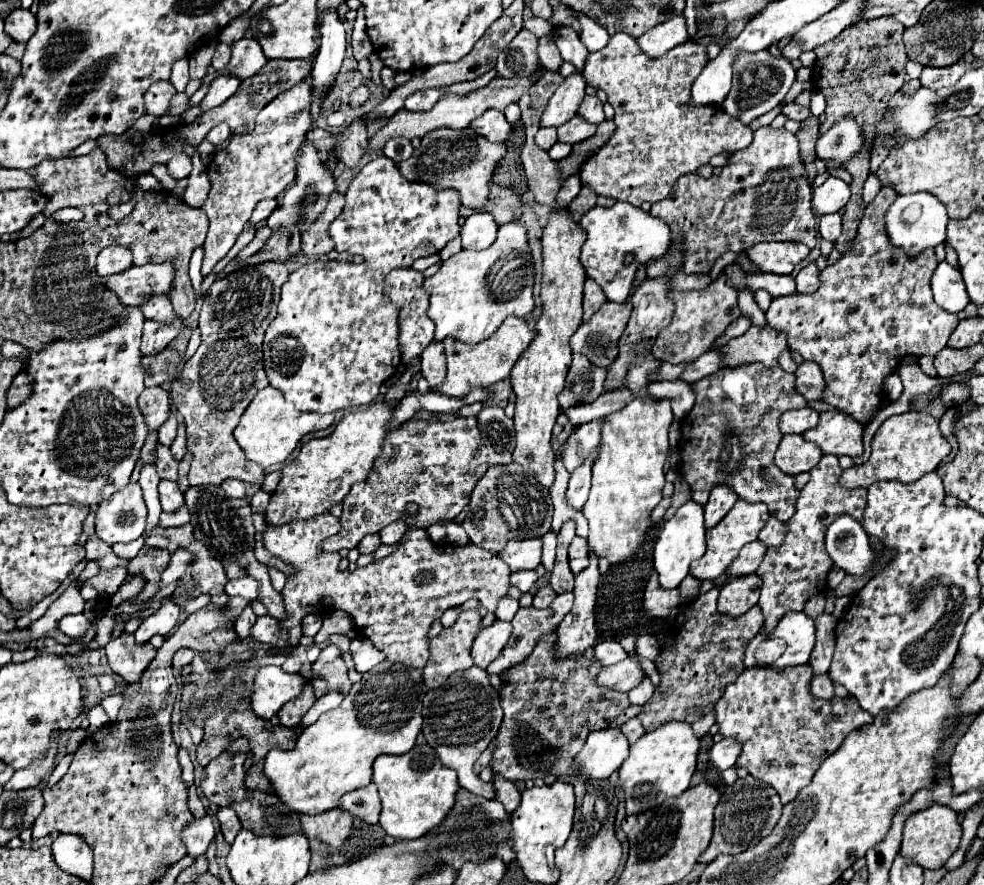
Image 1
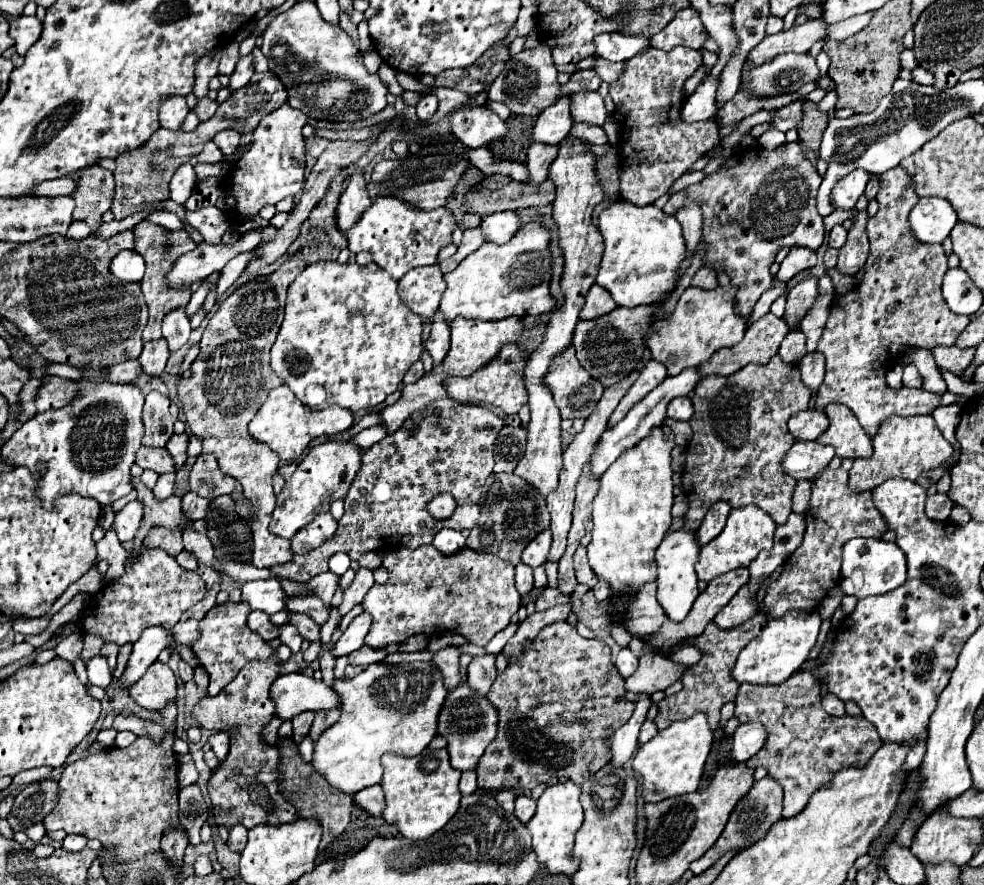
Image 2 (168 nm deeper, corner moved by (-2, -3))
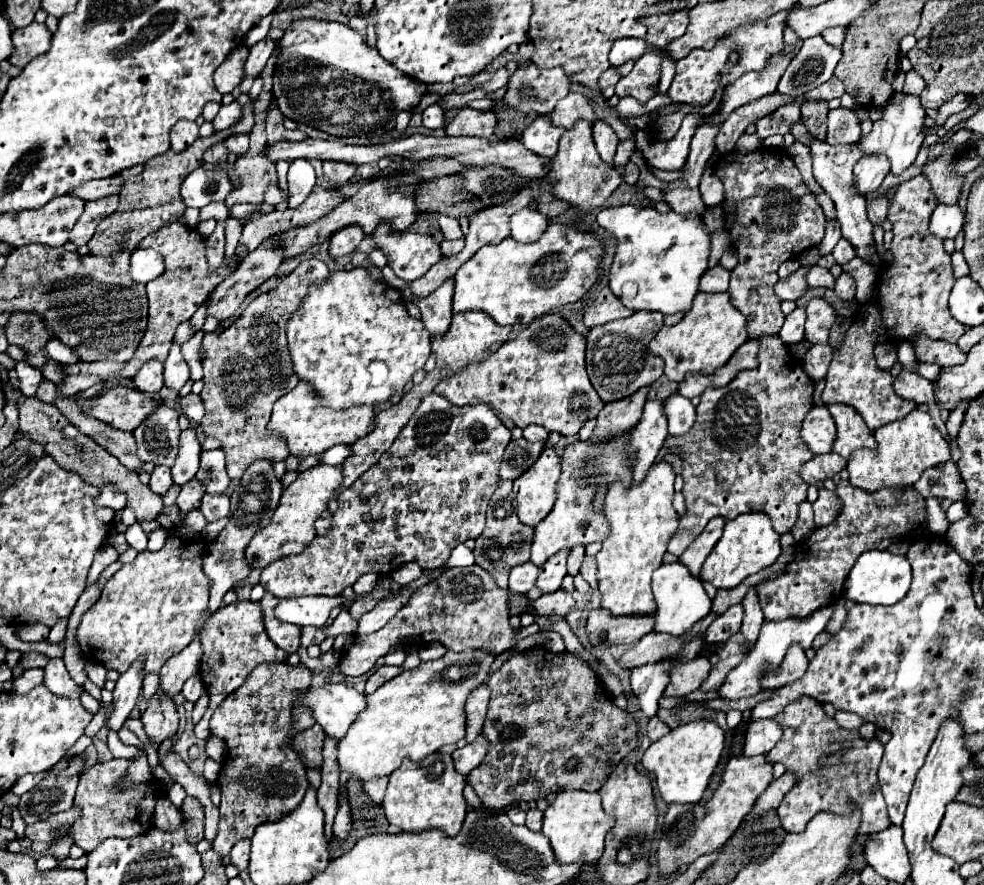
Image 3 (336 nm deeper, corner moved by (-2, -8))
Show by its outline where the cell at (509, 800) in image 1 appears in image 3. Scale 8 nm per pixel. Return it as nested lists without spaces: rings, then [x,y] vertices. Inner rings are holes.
[[[529,809],[527,811],[527,823],[525,823],[531,831],[541,831],[543,825],[543,813],[539,809]]]

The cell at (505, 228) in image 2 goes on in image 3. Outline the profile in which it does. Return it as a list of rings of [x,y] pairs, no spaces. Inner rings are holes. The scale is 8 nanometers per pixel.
[[[525,207],[511,217],[511,237],[521,243],[537,241],[547,229],[549,219],[535,207]]]

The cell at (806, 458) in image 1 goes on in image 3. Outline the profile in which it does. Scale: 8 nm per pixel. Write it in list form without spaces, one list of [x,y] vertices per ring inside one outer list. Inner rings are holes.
[[[827,453],[827,455],[815,455],[807,467],[801,469],[801,477],[807,485],[823,485],[825,479],[833,479],[841,469],[845,469],[847,459],[839,453]]]

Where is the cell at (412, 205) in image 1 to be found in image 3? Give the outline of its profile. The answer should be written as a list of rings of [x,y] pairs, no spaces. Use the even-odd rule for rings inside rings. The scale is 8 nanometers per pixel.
[[[383,223],[371,237],[387,255],[389,267],[395,275],[407,283],[423,277],[441,259],[441,249],[431,235],[395,233],[387,223]]]

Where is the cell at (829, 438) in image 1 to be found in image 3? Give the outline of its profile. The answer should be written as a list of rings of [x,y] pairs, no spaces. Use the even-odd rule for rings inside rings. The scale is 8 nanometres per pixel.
[[[829,405],[829,411],[837,425],[837,439],[833,445],[833,451],[841,457],[849,457],[855,449],[867,447],[875,449],[877,441],[873,437],[873,431],[863,423],[863,417],[855,411],[851,405]]]

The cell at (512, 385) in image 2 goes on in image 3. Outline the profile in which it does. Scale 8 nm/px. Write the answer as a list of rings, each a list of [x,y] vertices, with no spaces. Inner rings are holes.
[[[559,313],[543,315],[509,337],[487,359],[439,381],[435,393],[445,395],[453,405],[467,405],[477,399],[509,417],[521,429],[535,423],[561,435],[577,435],[583,423],[597,417],[605,405],[589,383],[585,347],[587,339]],[[553,343],[561,343],[561,347],[553,347]]]

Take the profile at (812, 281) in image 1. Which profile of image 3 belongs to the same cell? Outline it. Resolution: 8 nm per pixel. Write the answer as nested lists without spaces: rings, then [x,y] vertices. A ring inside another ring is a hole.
[[[797,307],[791,315],[785,317],[785,323],[779,331],[779,337],[785,345],[793,345],[805,339],[805,319],[807,319],[807,313],[803,307]]]

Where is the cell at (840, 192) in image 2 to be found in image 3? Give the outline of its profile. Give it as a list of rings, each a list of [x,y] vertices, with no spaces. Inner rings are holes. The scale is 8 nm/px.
[[[881,153],[865,155],[855,165],[855,189],[863,195],[869,195],[883,183],[883,179],[889,173],[891,173],[889,157],[883,157]]]

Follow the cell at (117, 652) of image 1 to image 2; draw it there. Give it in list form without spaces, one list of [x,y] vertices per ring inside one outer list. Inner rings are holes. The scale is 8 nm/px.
[[[157,660],[147,668],[143,678],[127,688],[127,692],[141,708],[159,710],[163,704],[167,704],[167,700],[173,700],[177,696],[175,674],[167,664]]]

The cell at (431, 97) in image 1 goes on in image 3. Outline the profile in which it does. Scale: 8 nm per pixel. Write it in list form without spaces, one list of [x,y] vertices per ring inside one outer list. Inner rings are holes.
[[[431,105],[423,111],[423,125],[427,129],[441,129],[443,127],[443,109],[439,105]]]

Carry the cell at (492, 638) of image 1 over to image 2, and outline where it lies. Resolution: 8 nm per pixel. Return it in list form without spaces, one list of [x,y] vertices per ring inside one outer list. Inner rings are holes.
[[[485,654],[485,656],[475,656],[467,668],[467,682],[475,692],[485,696],[495,680],[495,654]]]

